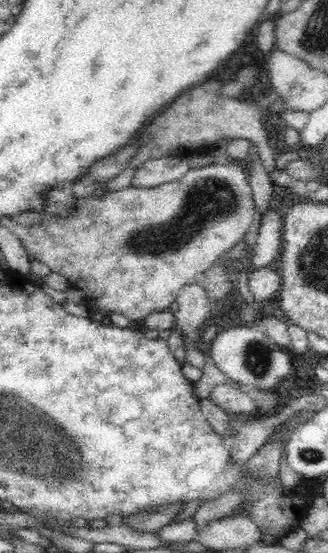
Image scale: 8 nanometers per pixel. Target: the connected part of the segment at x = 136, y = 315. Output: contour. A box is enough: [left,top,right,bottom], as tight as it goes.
[23,162,254,321]

